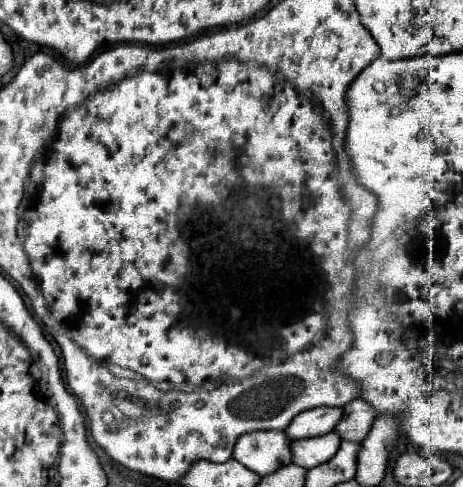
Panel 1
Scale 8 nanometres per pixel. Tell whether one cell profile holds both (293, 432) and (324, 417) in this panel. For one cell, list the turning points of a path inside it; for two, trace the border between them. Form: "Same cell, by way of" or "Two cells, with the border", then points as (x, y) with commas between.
Same cell, by way of (311, 423)

